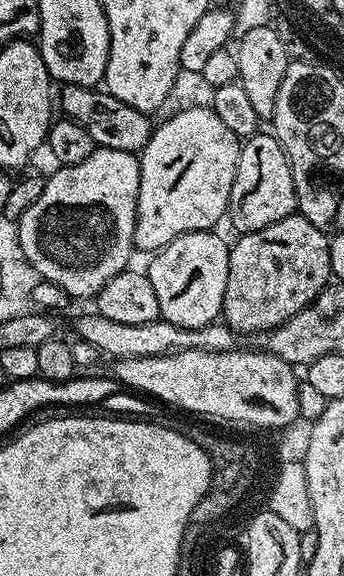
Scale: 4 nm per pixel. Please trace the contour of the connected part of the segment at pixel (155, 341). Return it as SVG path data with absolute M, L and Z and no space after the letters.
M91 311L78 316L74 321L74 332L80 339L92 343L105 356L110 355L112 359L127 359L128 357L160 357L161 355L171 355L177 351L207 351L208 353L220 353L221 351L235 350L236 332L233 331L224 321L215 321L204 325L200 329L184 329L180 325L172 325L168 320L159 317L156 321L148 321L145 325L125 325L118 321L111 321Z

